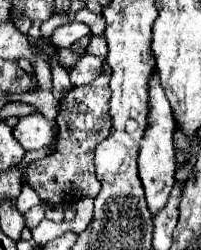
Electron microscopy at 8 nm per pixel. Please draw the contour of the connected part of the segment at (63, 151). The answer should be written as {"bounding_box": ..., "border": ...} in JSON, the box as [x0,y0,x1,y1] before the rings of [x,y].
{"bounding_box":[27,60,111,204],"border":[[[107,60],[103,62],[103,72],[95,82],[87,86],[79,86],[67,92],[67,96],[61,100],[59,114],[57,114],[57,142],[55,152],[45,156],[43,160],[35,160],[27,168],[27,182],[31,188],[39,194],[43,204],[75,204],[83,196],[95,198],[99,194],[99,180],[95,176],[95,164],[93,164],[93,152],[95,146],[107,138],[111,130],[111,116],[109,116],[109,78],[111,68],[107,66]]]}

